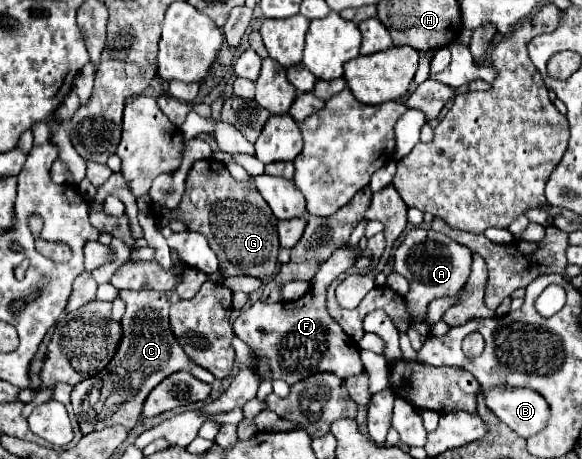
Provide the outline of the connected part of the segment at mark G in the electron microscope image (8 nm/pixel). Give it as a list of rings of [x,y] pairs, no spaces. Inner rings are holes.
[[[215,159],[197,161],[187,175],[187,189],[181,205],[175,211],[161,209],[157,213],[167,219],[179,219],[191,231],[203,233],[209,247],[217,253],[223,277],[251,275],[267,279],[275,273],[279,253],[277,219],[261,193],[257,193],[253,181],[235,181],[223,163]]]

